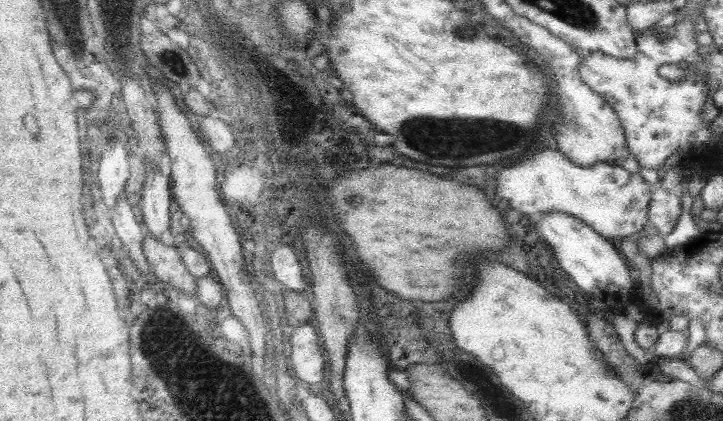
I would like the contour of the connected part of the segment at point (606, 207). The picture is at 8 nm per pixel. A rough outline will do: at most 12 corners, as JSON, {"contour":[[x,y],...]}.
{"contour":[[555,148],[500,170],[511,210],[575,216],[612,242],[648,225],[650,185]]}

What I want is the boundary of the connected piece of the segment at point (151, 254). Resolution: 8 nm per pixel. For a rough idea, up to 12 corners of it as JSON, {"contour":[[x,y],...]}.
{"contour":[[149,234],[141,248],[155,280],[194,294],[178,248]]}

